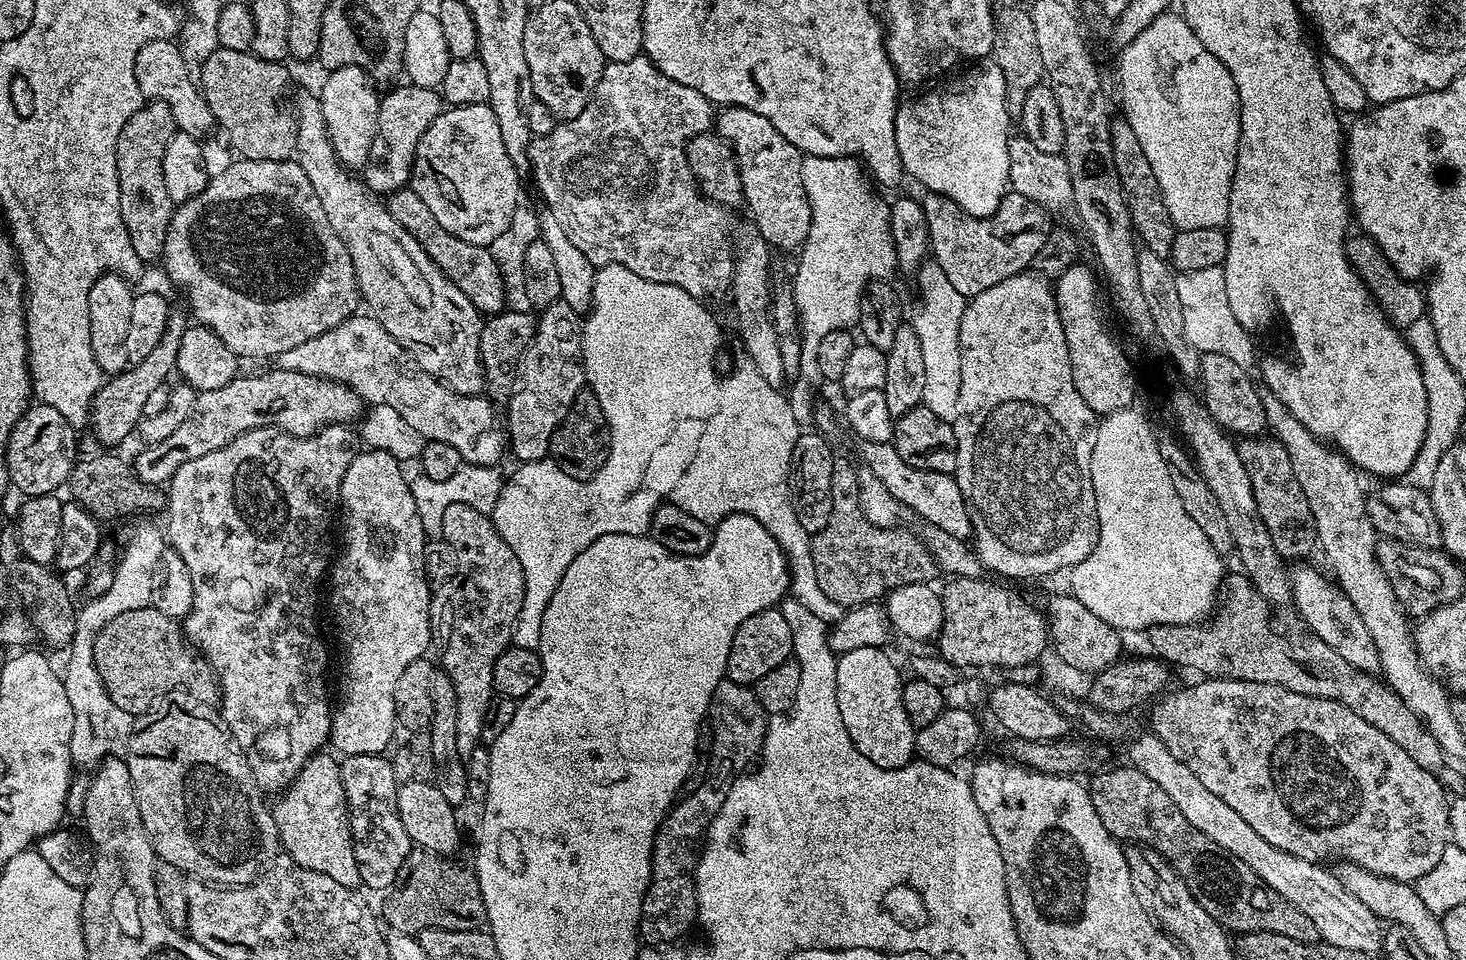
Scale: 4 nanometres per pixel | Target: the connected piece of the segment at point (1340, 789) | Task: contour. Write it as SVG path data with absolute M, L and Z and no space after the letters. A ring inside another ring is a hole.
M1204 678L1199 682L1201 684L1192 684L1181 692L1169 691L1151 705L1151 708L1153 707L1151 735L1157 736L1166 746L1166 750L1170 750L1170 754L1174 754L1178 762L1185 764L1194 773L1194 778L1198 778L1198 782L1206 786L1206 790L1218 794L1218 798L1222 798L1222 802L1226 802L1226 806L1230 806L1230 810L1234 810L1246 822L1246 826L1250 826L1255 833L1262 834L1262 838L1270 842L1270 846L1313 862L1324 862L1327 856L1341 856L1339 858L1341 861L1357 864L1360 868L1391 880L1405 882L1415 882L1418 878L1422 878L1422 874L1428 874L1438 864L1438 858L1442 858L1442 850L1446 850L1450 842L1448 830L1450 796L1444 793L1445 785L1438 777L1418 766L1418 762L1414 762L1414 758L1410 758L1410 754L1406 754L1406 750L1402 750L1402 746L1398 746L1394 738L1386 738L1386 734L1382 734L1378 726L1370 726L1366 718L1354 714L1354 710L1339 704L1336 700L1294 694L1294 690L1286 690L1282 686L1266 682L1211 678Z

